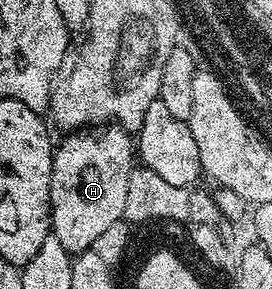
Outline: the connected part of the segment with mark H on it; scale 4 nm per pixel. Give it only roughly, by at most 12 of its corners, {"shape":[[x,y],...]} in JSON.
{"shape":[[120,126],[53,154],[51,234],[70,254],[119,222],[135,167]]}

